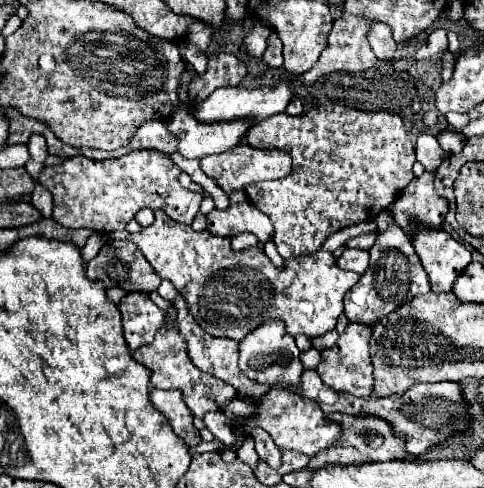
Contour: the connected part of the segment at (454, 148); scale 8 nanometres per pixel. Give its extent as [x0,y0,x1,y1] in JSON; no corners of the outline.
[438,132,466,154]

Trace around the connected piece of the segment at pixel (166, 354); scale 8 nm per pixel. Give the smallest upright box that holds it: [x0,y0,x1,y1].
[132,322,238,418]

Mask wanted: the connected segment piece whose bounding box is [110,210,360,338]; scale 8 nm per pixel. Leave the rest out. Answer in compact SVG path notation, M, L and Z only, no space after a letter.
M156 210L152 226L127 239L128 234L122 230L112 232L110 237L136 242L154 272L172 280L176 290L184 294L196 322L214 336L244 338L248 330L276 318L276 314L286 322L290 336L306 334L314 338L326 334L336 328L336 320L344 312L344 294L360 280L356 272L338 268L334 254L326 250L318 250L314 256L290 258L284 270L278 270L258 248L232 252L230 238L212 236L208 230L196 232L186 224L174 222L162 210Z

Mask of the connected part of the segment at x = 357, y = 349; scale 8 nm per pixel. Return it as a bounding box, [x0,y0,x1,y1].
[316,324,372,396]

